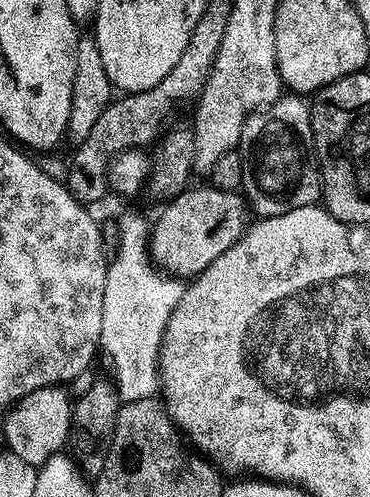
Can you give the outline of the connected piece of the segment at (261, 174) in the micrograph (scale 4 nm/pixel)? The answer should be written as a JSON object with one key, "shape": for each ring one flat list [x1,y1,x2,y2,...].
{"shape":[[280,97,278,102,247,117,237,149,243,161,241,190,256,215,272,218,320,201,319,157,315,154,311,112,302,97]]}

